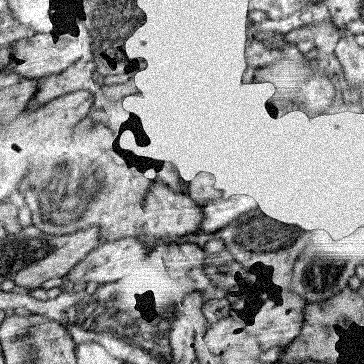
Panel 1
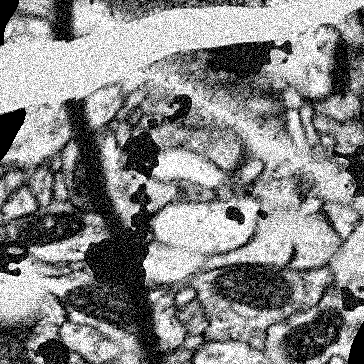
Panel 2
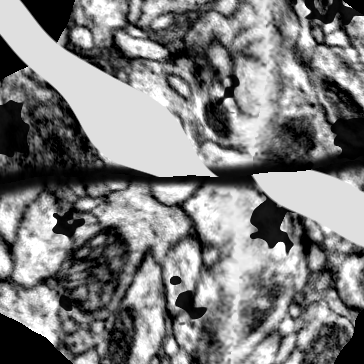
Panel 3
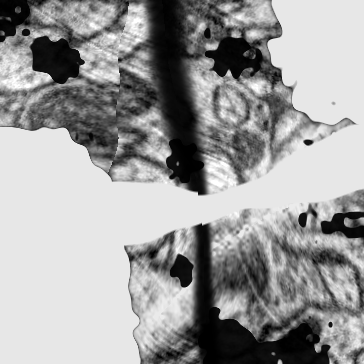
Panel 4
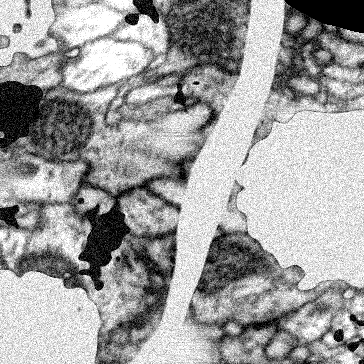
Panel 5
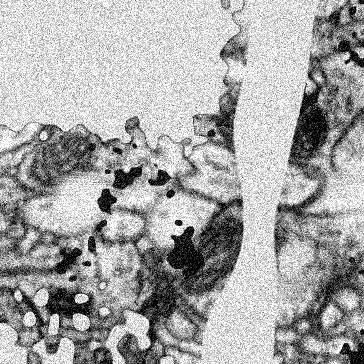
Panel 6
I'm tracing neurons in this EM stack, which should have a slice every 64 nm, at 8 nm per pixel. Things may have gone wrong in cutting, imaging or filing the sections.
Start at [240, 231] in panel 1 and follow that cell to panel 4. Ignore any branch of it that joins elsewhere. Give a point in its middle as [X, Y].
[223, 284]

